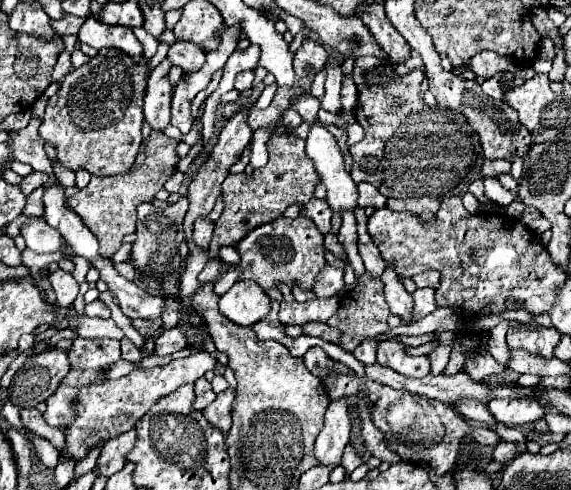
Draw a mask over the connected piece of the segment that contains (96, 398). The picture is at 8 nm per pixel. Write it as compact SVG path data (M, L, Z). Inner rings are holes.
M202 350L202 352L190 354L188 358L174 360L166 366L158 366L158 368L152 368L152 370L136 368L130 374L118 378L118 380L92 382L88 386L84 386L78 392L78 398L74 402L76 420L70 424L68 430L64 430L66 446L60 452L60 458L64 458L64 460L74 458L76 462L80 462L82 458L86 458L86 454L92 448L102 446L102 442L108 442L108 440L128 432L130 428L134 428L134 424L148 412L148 408L154 404L154 400L160 400L160 396L174 392L182 384L196 382L208 370L214 370L216 364L218 364L218 358L214 354Z

